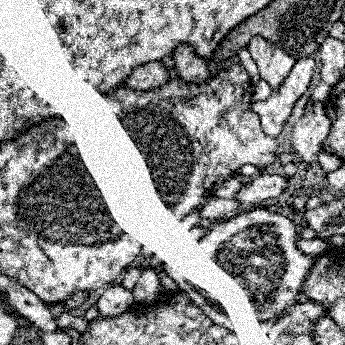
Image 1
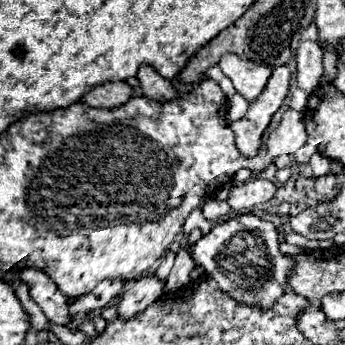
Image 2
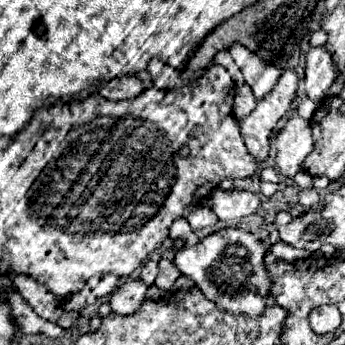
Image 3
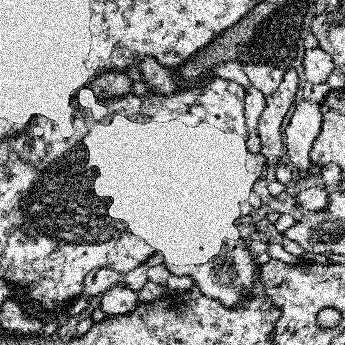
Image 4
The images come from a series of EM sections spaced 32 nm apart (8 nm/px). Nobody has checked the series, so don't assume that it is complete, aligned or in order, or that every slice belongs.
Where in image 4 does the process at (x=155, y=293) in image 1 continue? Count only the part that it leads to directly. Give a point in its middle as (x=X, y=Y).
(x=159, y=274)

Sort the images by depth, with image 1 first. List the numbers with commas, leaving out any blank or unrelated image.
1, 2, 3, 4

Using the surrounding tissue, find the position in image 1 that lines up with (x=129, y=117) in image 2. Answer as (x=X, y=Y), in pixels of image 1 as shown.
(x=163, y=99)

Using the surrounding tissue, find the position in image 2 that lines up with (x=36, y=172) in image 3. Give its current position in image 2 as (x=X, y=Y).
(x=24, y=173)

